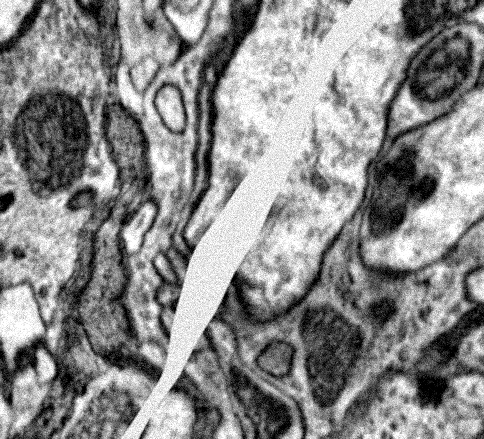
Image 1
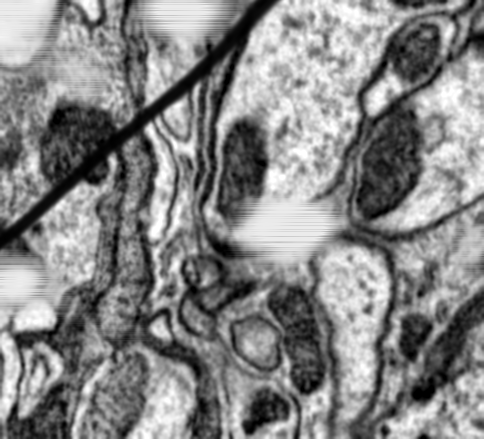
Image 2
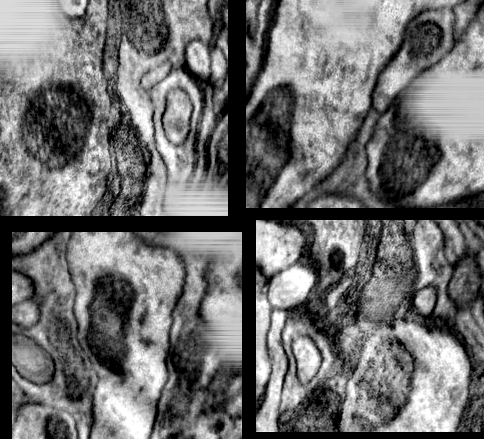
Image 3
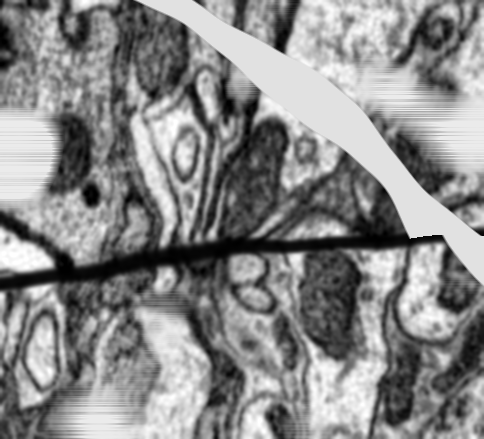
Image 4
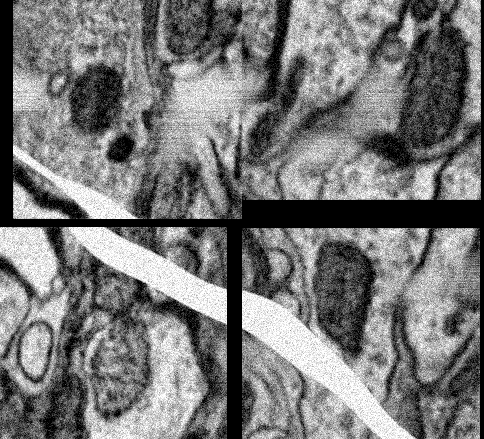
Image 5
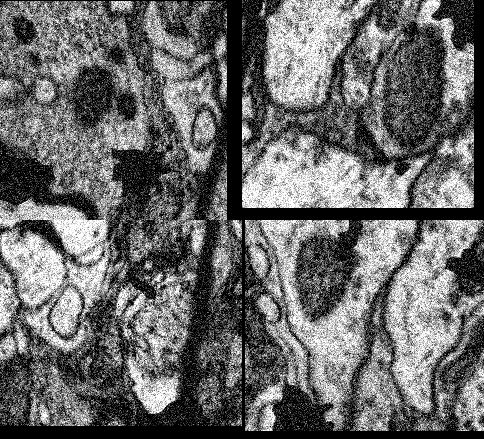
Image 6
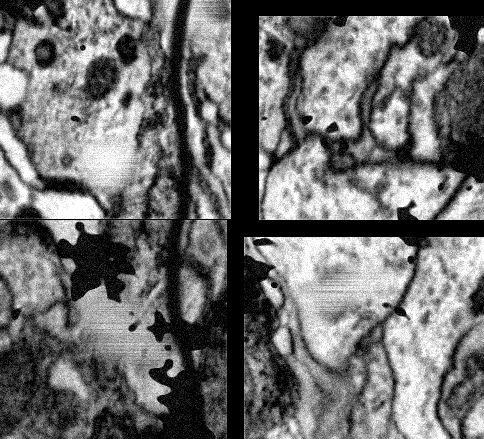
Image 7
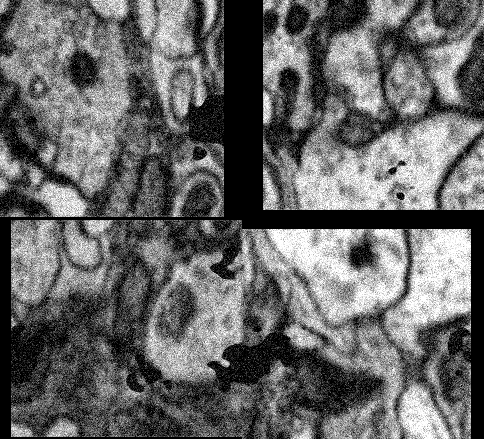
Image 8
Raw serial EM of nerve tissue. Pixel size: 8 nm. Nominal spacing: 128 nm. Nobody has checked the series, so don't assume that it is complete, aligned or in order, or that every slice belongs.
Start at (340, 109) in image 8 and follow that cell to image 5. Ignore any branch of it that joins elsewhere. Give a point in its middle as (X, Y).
(357, 241)

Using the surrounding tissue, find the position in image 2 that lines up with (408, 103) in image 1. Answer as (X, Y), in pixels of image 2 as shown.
(391, 90)

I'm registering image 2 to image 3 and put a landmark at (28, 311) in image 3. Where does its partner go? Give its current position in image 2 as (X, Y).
(254, 294)

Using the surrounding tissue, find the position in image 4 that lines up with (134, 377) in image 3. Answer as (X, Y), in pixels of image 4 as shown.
(353, 362)

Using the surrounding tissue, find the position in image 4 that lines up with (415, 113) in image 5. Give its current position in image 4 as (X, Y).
(418, 151)

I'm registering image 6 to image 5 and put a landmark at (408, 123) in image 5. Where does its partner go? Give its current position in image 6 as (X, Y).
(378, 140)

